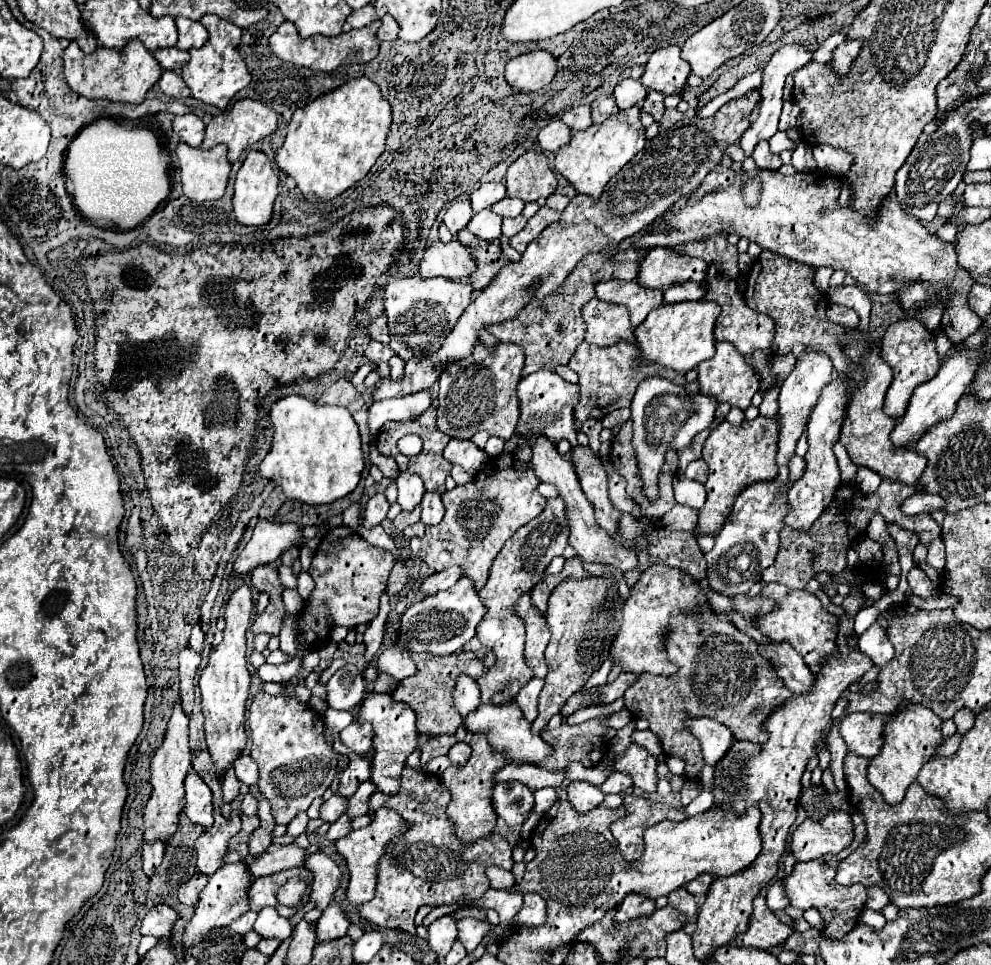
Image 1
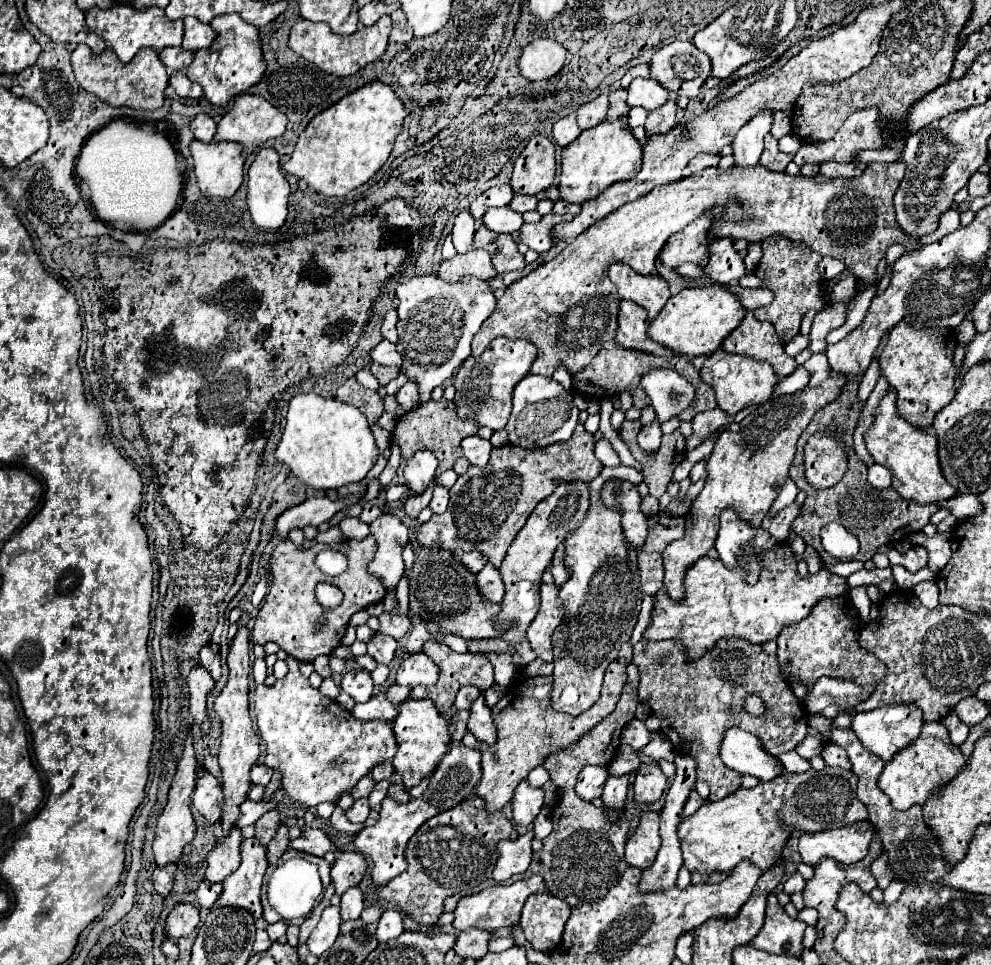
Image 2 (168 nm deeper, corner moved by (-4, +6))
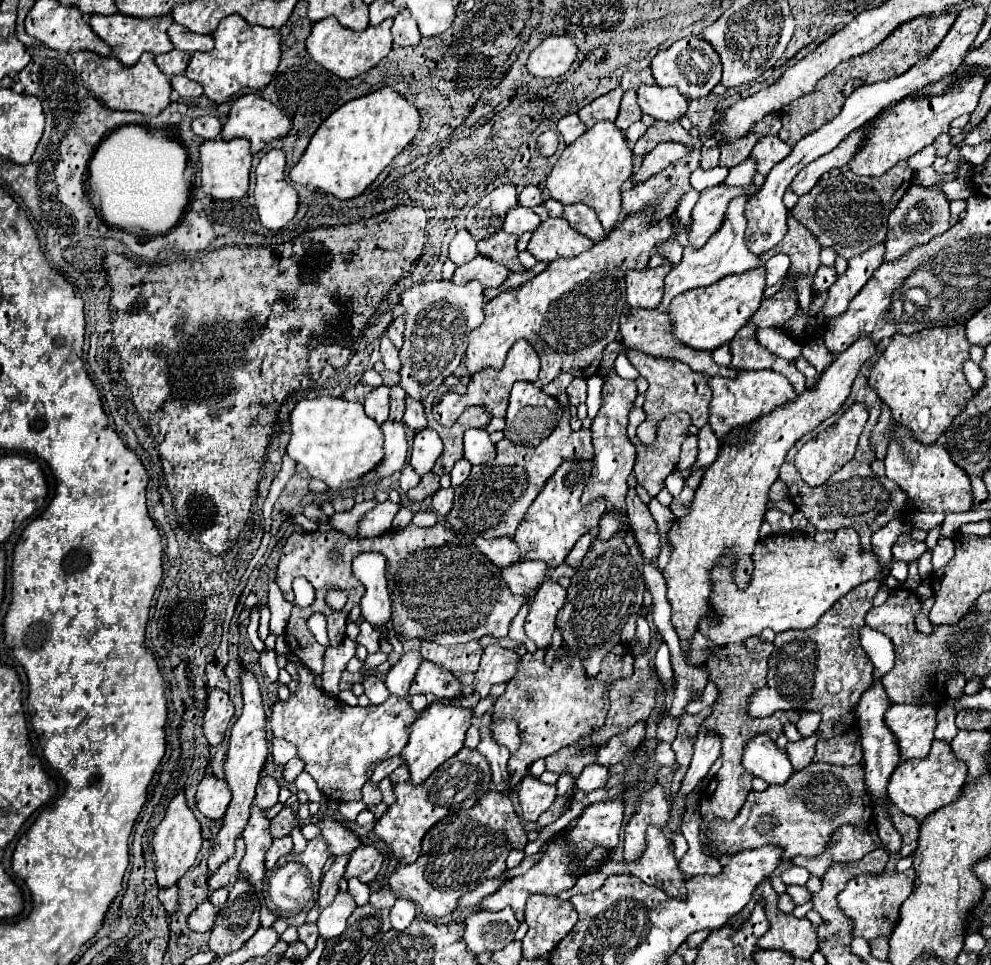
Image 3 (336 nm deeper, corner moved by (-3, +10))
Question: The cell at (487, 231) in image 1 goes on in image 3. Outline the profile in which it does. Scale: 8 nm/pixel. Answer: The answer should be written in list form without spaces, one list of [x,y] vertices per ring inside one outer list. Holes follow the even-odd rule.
[[[515,206],[505,214],[505,222],[503,222],[503,230],[507,234],[515,234],[521,236],[523,232],[533,232],[533,228],[537,228],[539,224],[539,216],[525,206]]]

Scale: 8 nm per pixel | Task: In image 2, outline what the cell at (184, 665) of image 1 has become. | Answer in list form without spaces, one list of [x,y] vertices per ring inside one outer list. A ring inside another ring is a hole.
[[[196,666],[190,676],[188,676],[188,686],[190,686],[190,714],[194,722],[200,726],[204,734],[210,732],[210,718],[206,714],[206,696],[214,688],[214,680],[210,672],[202,666]]]

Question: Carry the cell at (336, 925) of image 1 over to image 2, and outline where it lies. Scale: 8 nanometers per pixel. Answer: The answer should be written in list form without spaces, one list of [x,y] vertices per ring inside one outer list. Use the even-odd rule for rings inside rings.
[[[358,886],[348,888],[342,894],[340,908],[342,908],[342,912],[340,912],[342,914],[342,920],[356,920],[356,918],[360,918],[362,908],[364,908],[364,894],[360,892]]]

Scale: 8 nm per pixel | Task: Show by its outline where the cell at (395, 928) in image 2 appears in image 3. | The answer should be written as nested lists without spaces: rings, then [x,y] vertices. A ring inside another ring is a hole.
[[[397,898],[395,906],[391,908],[391,914],[389,914],[389,920],[391,920],[391,926],[395,930],[405,930],[413,918],[417,914],[417,908],[411,900],[405,900],[405,898]]]

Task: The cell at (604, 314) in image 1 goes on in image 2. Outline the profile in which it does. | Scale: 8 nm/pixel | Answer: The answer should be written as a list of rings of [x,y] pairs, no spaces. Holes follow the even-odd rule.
[[[622,300],[620,312],[618,312],[618,332],[616,342],[622,348],[632,348],[640,352],[650,352],[654,356],[674,356],[676,352],[650,340],[646,330],[650,326],[650,320],[646,316],[646,310],[642,310],[638,304],[630,300]]]

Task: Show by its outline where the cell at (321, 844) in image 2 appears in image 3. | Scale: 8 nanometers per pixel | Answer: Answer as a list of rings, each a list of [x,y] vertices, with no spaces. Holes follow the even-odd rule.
[[[323,818],[323,820],[319,820],[317,822],[317,826],[319,826],[319,830],[321,830],[321,838],[325,840],[325,844],[327,844],[327,850],[331,852],[331,854],[335,854],[335,856],[343,856],[343,854],[351,854],[359,844],[361,844],[361,840],[353,834],[353,832],[349,832],[347,828],[343,828],[337,820],[333,820],[333,818]]]

